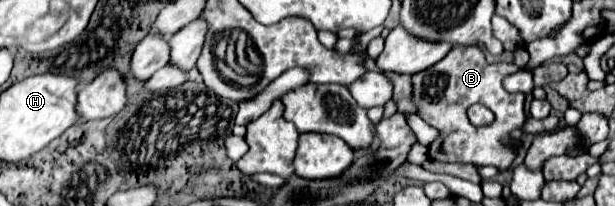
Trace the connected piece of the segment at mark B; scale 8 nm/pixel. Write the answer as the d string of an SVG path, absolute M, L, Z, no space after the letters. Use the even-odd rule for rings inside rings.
M470 46L466 50L454 48L438 64L414 74L412 100L418 110L416 114L426 124L438 130L438 138L428 146L428 158L438 162L470 162L476 166L498 166L500 172L510 168L522 144L518 138L512 138L512 132L522 130L526 122L526 96L506 92L502 80L518 70L520 68L516 64L488 64L484 52L478 46ZM472 104L484 104L486 108L490 108L496 116L494 122L484 128L472 126L466 116L466 110ZM506 140L510 140L510 146L516 148L510 150L510 146L506 146Z

